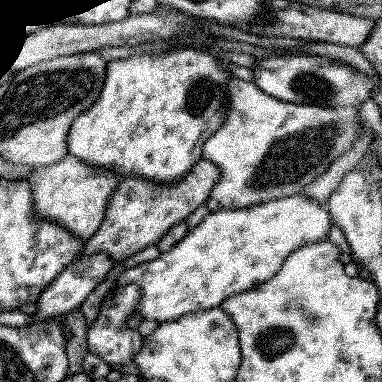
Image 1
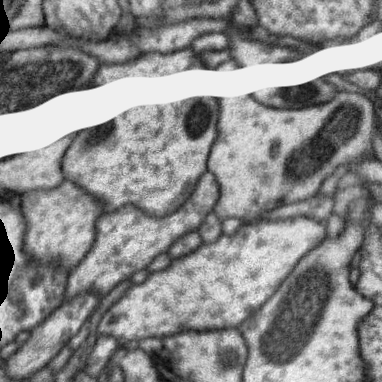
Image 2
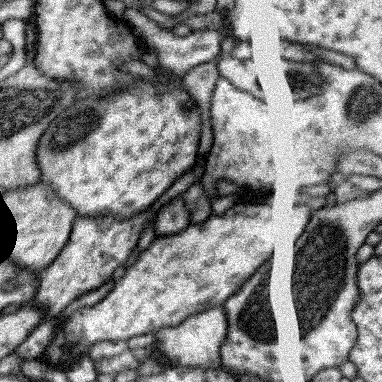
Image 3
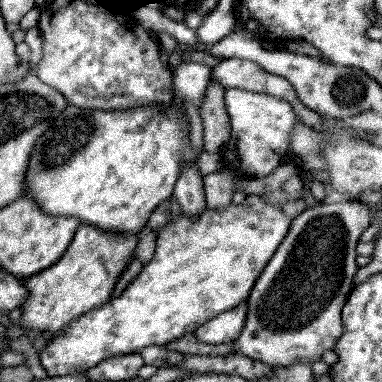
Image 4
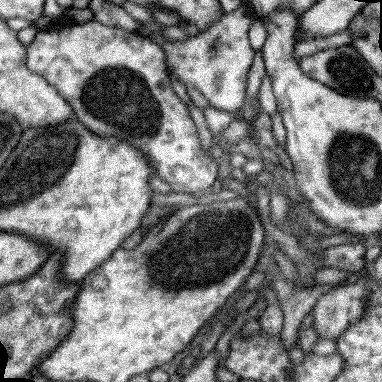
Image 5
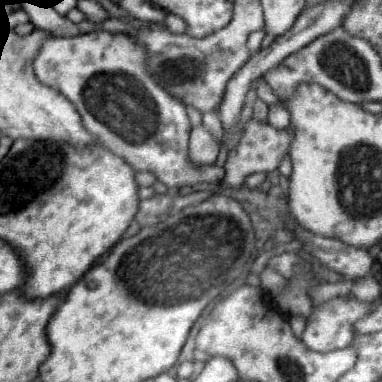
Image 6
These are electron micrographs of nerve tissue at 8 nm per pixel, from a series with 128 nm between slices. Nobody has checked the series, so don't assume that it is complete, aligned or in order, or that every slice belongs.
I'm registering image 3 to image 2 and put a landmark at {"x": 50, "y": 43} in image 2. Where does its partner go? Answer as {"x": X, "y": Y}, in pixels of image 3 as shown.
{"x": 47, "y": 61}

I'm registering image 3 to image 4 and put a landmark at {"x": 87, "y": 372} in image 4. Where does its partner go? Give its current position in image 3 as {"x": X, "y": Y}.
{"x": 74, "y": 373}

